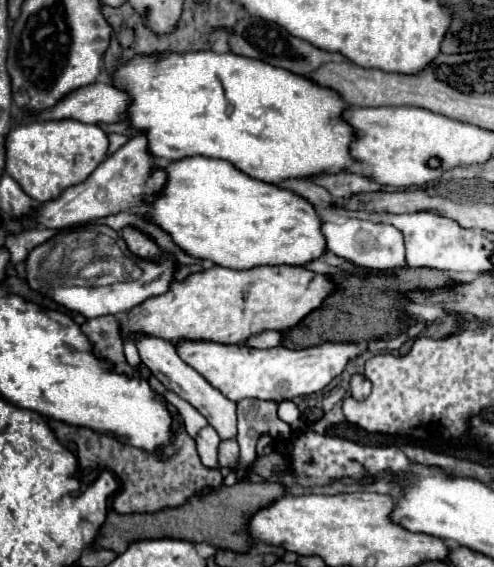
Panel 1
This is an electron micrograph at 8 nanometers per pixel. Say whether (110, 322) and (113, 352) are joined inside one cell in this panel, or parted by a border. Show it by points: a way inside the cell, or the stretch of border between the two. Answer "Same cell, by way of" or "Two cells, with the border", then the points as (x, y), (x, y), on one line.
Same cell, by way of (113, 338)

